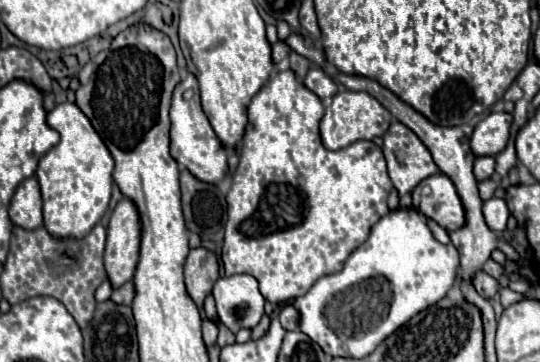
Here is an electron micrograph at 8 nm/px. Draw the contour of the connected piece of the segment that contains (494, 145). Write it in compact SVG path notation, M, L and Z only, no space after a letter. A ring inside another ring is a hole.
M490 112L484 116L470 136L470 148L476 156L494 156L504 150L512 126L512 114Z

